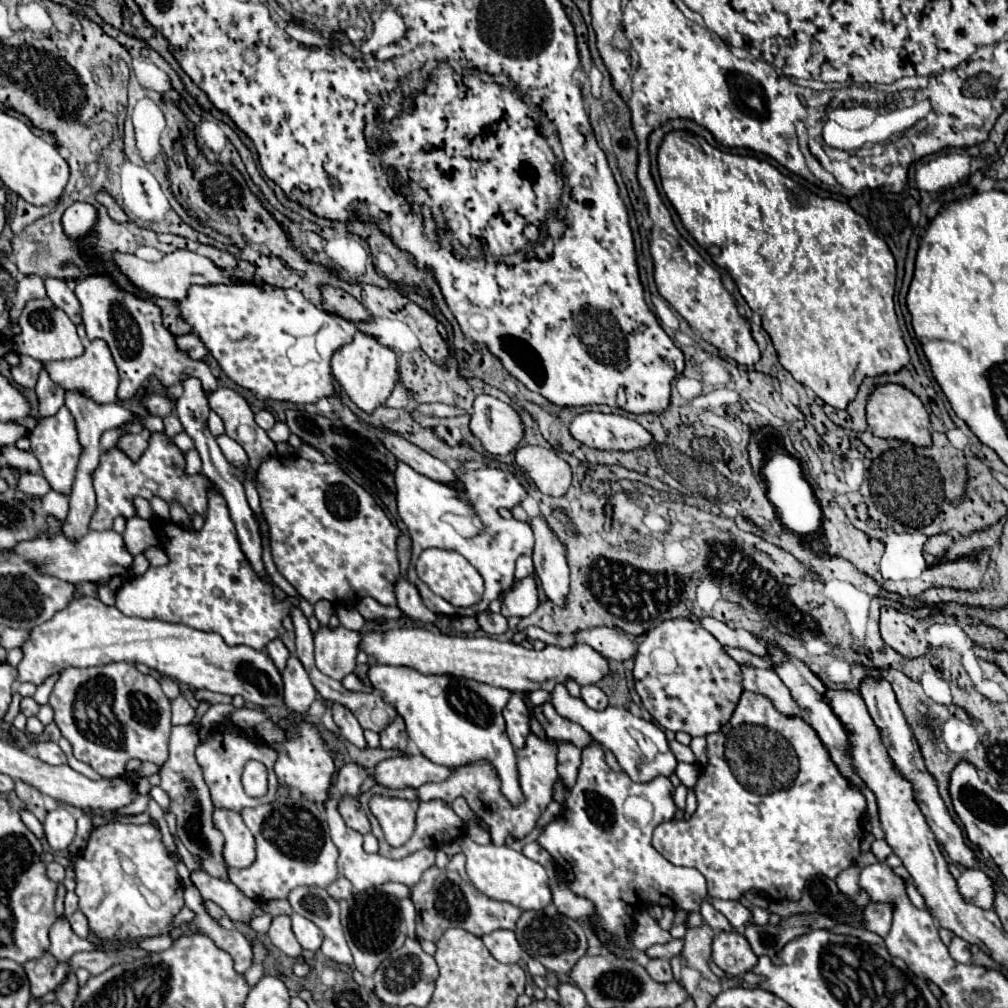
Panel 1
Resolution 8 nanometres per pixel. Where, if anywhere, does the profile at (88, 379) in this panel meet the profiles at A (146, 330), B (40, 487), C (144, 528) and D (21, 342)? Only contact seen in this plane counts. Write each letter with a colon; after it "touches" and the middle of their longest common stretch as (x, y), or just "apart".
A: touches (114, 362)
B: apart
C: apart
D: touches (66, 359)

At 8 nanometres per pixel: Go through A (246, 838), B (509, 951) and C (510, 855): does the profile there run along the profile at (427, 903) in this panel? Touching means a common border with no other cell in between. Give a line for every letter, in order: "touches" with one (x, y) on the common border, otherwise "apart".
A: apart
B: touches (498, 929)
C: touches (482, 891)

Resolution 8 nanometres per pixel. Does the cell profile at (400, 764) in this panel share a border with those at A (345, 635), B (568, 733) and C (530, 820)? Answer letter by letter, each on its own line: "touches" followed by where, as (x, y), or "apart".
A: apart
B: apart
C: touches (439, 781)

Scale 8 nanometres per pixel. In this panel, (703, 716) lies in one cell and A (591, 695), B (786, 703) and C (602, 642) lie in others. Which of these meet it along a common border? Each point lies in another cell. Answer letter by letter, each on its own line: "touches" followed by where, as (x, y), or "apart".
A: apart
B: touches (741, 677)
C: touches (636, 649)

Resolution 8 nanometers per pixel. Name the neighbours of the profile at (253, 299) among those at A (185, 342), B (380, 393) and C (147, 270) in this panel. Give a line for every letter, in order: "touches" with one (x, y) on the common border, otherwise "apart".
A: touches (202, 342)
B: touches (332, 356)
C: touches (207, 285)

